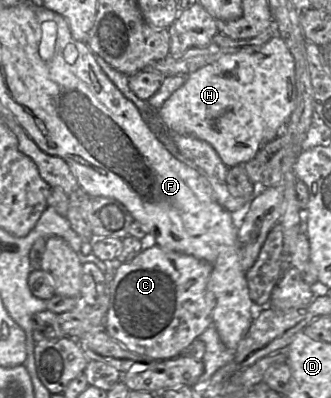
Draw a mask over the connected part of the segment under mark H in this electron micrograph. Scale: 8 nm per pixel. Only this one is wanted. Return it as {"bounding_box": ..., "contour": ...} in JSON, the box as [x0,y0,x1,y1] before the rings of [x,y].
{"bounding_box":[156,37,295,168],"contour":[[[280,37],[271,38],[261,47],[245,47],[239,52],[225,54],[186,78],[186,82],[156,111],[157,118],[170,132],[209,143],[228,168],[252,160],[265,144],[278,136],[279,129],[287,124],[295,108],[295,61]]]}

